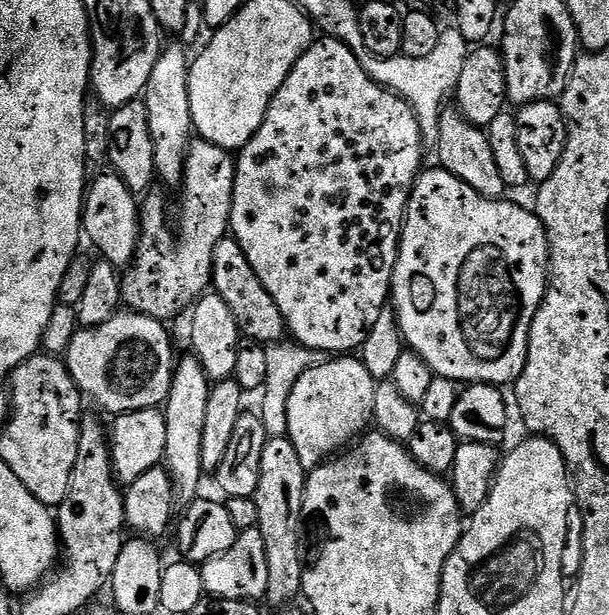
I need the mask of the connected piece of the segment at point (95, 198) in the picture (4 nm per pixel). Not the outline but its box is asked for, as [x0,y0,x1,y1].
[82,172,140,268]

